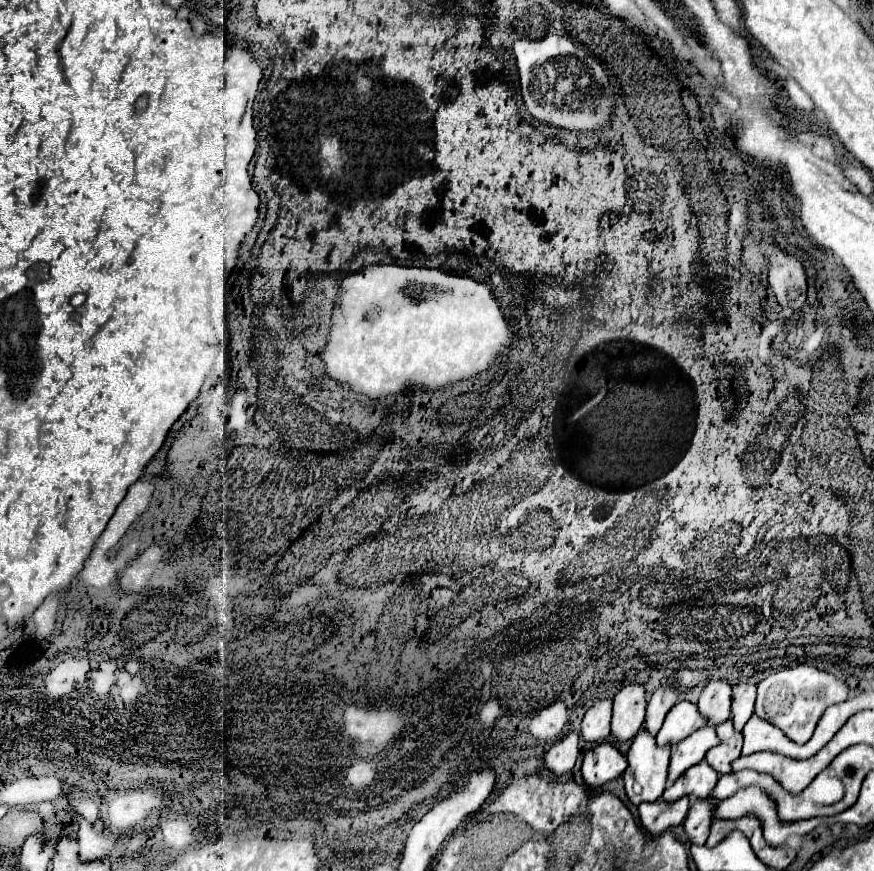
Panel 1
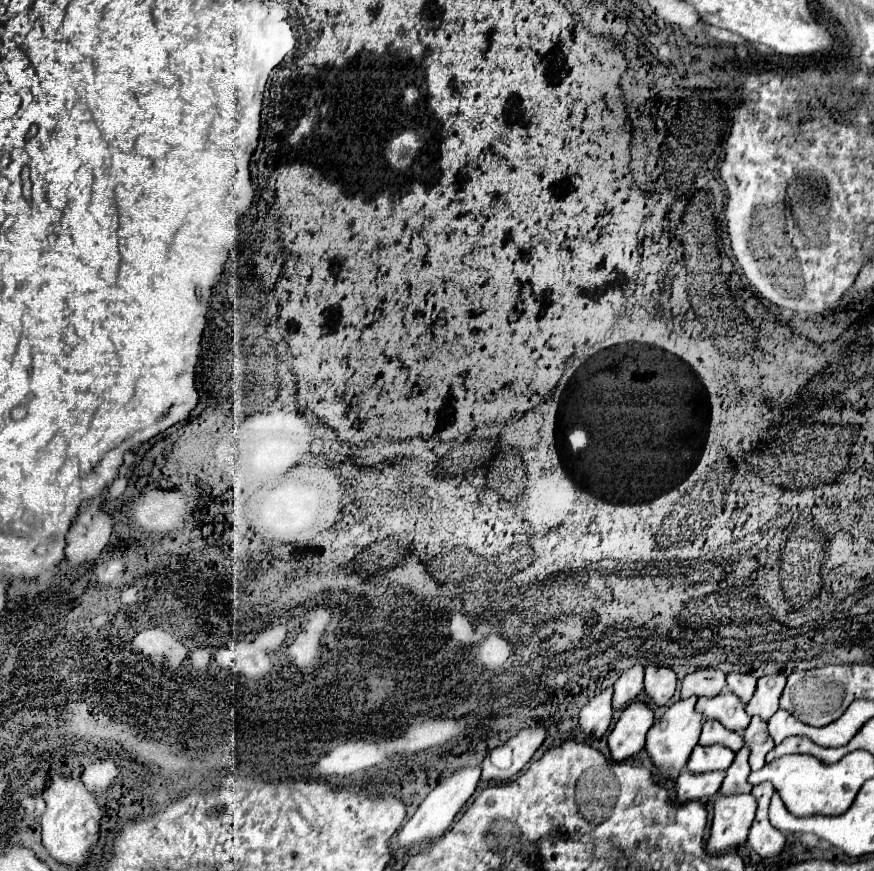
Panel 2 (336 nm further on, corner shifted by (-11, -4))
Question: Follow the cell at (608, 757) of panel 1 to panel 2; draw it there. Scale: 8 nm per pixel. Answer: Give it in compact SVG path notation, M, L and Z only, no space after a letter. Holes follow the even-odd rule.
M634 700L632 704L628 704L608 738L612 758L616 762L622 762L638 754L646 744L646 732L652 728L652 724L654 712L646 702Z

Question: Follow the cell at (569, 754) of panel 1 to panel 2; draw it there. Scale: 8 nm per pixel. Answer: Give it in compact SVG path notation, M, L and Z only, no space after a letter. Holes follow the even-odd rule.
M606 688L580 710L582 732L590 736L602 736L612 722L612 712L612 688Z

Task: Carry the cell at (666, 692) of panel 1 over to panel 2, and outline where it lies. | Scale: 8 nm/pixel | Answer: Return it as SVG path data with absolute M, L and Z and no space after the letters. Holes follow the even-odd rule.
M704 668L688 674L682 682L682 698L716 696L726 686L726 674L716 668Z

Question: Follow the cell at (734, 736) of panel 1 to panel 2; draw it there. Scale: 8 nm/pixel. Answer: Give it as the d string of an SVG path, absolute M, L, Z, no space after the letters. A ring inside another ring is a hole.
M752 718L750 726L744 732L744 740L750 746L750 768L752 770L760 770L766 762L766 754L774 748L774 740L768 734L768 724L766 720L760 718Z

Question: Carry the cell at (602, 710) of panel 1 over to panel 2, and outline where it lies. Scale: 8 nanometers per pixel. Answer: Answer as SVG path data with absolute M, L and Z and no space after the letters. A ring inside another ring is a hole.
M642 664L630 666L628 670L622 672L618 682L614 684L614 700L612 700L614 710L636 700L636 696L642 694L642 690L644 690L644 666Z

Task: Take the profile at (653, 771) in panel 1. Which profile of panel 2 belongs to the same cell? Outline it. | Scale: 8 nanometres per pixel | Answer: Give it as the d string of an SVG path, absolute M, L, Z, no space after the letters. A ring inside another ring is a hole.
M690 696L686 700L678 700L648 730L648 738L646 738L646 750L648 750L648 754L654 760L654 764L664 774L670 774L672 778L676 778L680 774L680 770L688 762L688 758L690 758L694 746L698 744L698 738L700 738L700 730L702 730L704 716L700 712L696 712L696 700L698 700L696 696Z

